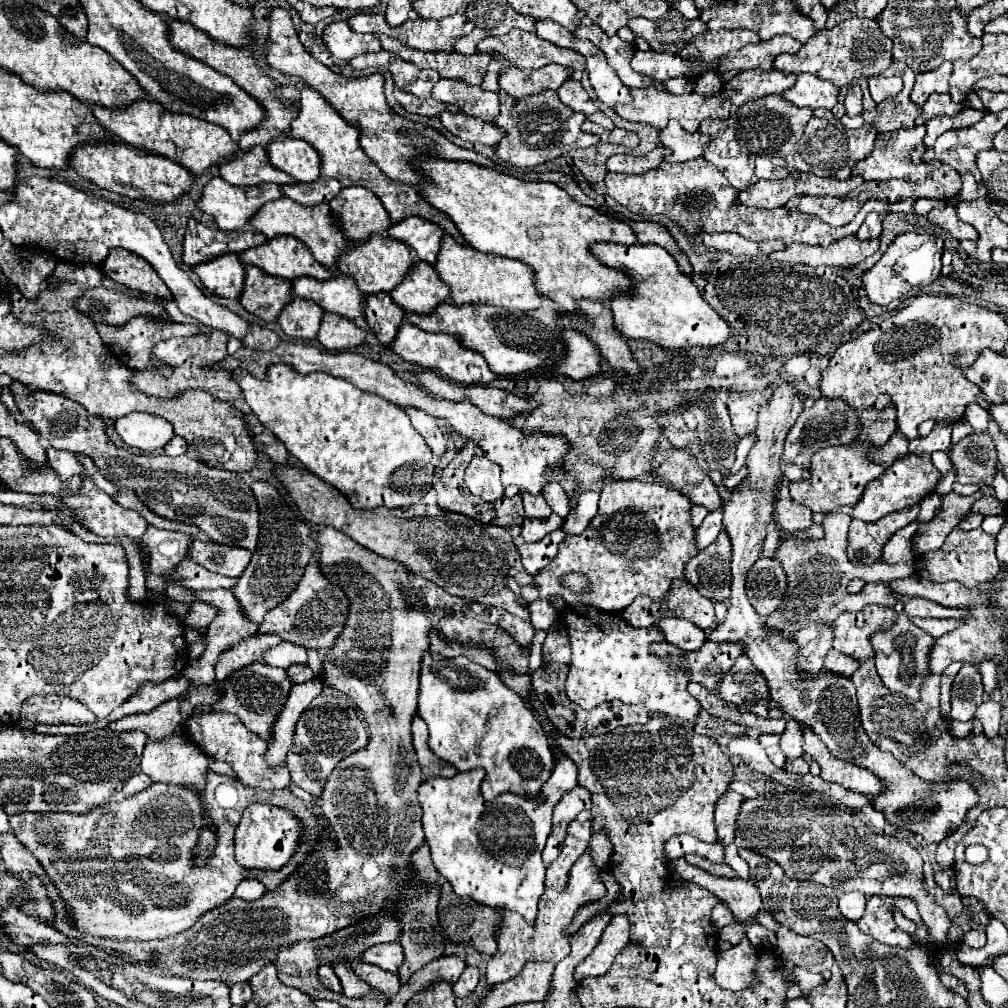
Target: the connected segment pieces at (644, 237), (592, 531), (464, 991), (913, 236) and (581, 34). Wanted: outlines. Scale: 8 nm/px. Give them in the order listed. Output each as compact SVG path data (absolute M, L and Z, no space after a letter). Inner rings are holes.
M633 221L633 231L637 233L639 243L655 243L655 245L661 245L663 249L667 249L675 257L679 269L683 269L683 273L691 275L691 263L689 263L685 251L679 249L679 245L675 243L673 235L669 233L669 229L663 223Z
M607 477L603 479L599 511L587 529L581 535L567 535L559 545L557 557L535 575L535 583L539 589L539 597L547 599L551 595L561 595L569 605L589 605L611 615L621 613L627 605L633 603L635 597L647 595L653 601L663 601L669 591L673 579L685 579L685 565L691 557L699 553L695 543L695 527L691 525L691 501L683 497L677 489L661 483L645 483L637 479L619 479ZM569 573L583 573L589 585L581 593L563 585L563 577Z
M467 965L467 969L461 973L459 981L453 985L455 995L457 995L457 997L467 997L469 993L473 993L473 991L475 991L477 981L479 981L479 969L477 969L477 967Z
M901 233L887 247L883 257L863 273L863 285L867 297L875 305L889 305L893 299L909 293L913 287L925 287L933 283L941 273L941 253L943 241L935 235L919 235L919 233Z
M591 23L589 27L587 25L579 25L575 29L575 37L579 39L589 39L593 41L607 57L609 65L617 71L619 79L627 85L627 87L649 87L649 79L645 79L643 75L639 75L637 71L631 69L631 57L635 53L635 45L631 43L625 43L623 39L619 39L617 35L609 37L599 25Z

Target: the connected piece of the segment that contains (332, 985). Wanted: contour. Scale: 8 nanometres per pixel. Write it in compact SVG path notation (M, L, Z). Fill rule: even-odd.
M321 965L321 967L319 967L319 979L321 979L321 983L323 983L329 991L333 991L333 993L337 993L337 995L343 995L341 981L339 981L339 977L335 975L335 971L333 971L331 965Z

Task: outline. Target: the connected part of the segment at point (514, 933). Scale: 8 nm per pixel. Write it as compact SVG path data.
M587 849L583 853L583 857L579 857L577 863L571 867L569 883L565 885L565 889L551 889L551 887L545 889L543 897L539 899L539 913L537 913L537 921L533 927L527 925L523 921L523 917L519 917L517 913L499 911L503 915L503 929L499 929L497 953L487 963L487 973L485 973L487 983L495 985L495 983L517 977L521 973L521 969L525 967L525 963L529 963L529 961L559 963L571 951L571 943L569 943L571 935L565 935L565 929L571 925L577 911L587 907L593 901L603 899L605 895L607 895L607 889L601 881L599 867L593 861L591 849Z

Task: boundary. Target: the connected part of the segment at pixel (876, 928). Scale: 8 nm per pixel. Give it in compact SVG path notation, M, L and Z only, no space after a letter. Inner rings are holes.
M869 897L867 899L867 909L863 917L857 921L857 927L865 933L877 939L879 943L887 945L897 945L903 949L911 949L915 945L913 937L909 937L905 931L901 931L895 925L893 911L887 905L883 897Z

